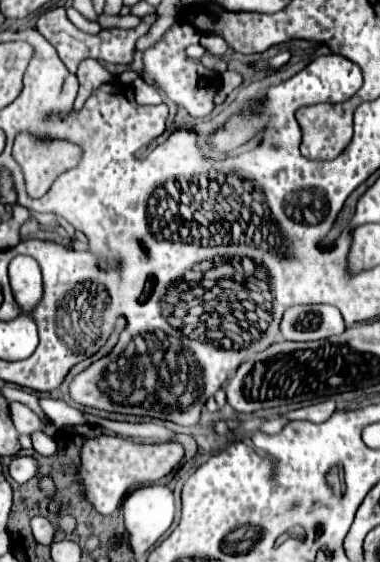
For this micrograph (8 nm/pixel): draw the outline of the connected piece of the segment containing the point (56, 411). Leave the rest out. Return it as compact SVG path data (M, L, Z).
M39 399L39 405L43 409L43 413L51 419L51 423L55 423L57 429L61 427L71 427L71 425L83 425L85 423L85 417L81 415L79 409L67 405L65 401L61 399Z

